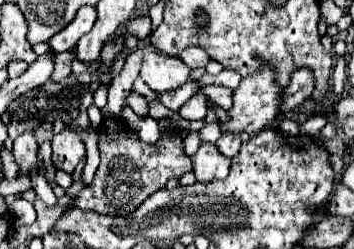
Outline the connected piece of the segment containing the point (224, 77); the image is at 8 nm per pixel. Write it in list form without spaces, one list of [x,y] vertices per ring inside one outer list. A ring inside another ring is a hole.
[[[222,70],[218,75],[210,75],[205,73],[199,80],[200,86],[206,87],[208,85],[228,86],[232,90],[236,90],[240,86],[242,76],[238,76],[238,72],[230,72],[230,70]]]

